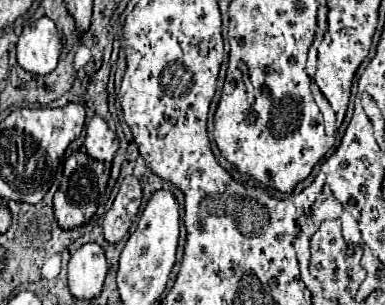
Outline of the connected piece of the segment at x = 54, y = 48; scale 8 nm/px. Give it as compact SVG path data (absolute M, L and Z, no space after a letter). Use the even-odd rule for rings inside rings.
M42 17L22 29L22 35L16 43L18 65L36 75L48 75L54 71L62 49L60 33L52 19Z

